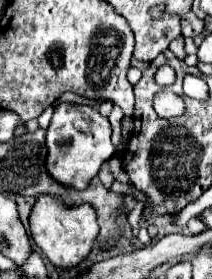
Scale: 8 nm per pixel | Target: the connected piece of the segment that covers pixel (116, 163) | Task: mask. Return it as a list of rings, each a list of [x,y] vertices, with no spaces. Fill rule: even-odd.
[[[114,154],[107,163],[115,180],[123,184],[131,184],[131,181],[129,180],[129,177],[123,168],[122,159],[120,156]]]

